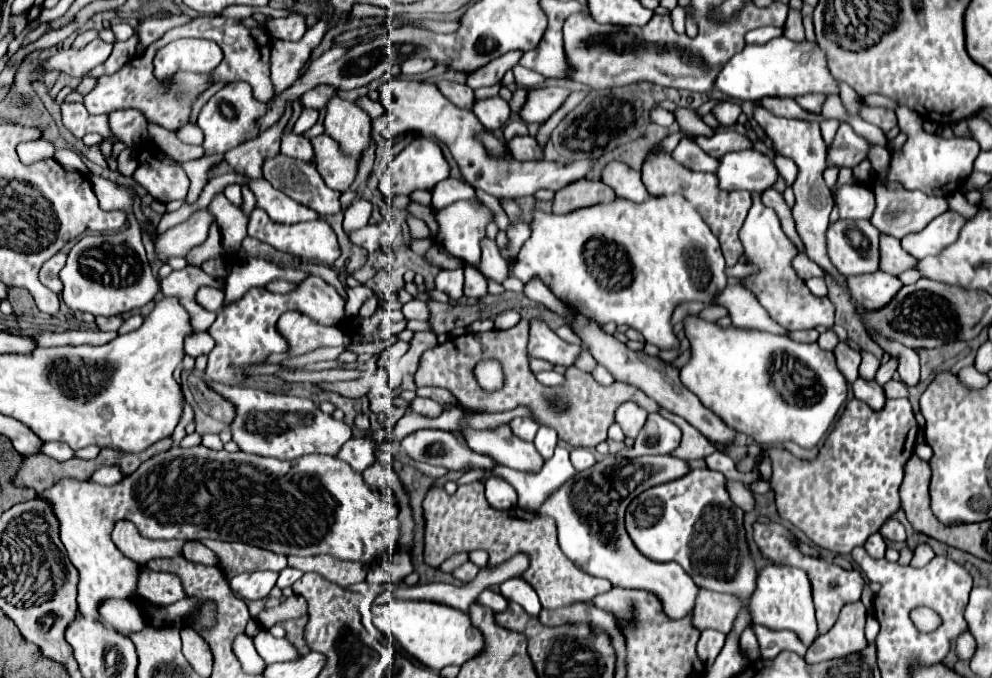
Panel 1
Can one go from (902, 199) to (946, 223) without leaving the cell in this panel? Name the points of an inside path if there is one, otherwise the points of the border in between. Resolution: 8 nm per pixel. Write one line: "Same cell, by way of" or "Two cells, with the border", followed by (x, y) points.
Two cells, with the border (902, 241), (907, 234), (924, 230), (931, 220), (944, 214), (948, 209)

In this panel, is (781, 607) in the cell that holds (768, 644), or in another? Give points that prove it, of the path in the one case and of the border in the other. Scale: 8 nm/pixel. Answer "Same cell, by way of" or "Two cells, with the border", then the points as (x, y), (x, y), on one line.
Two cells, with the border (752, 625), (760, 624), (765, 626), (765, 628), (776, 631), (790, 630), (800, 637), (801, 642), (804, 642), (805, 646), (808, 647)

